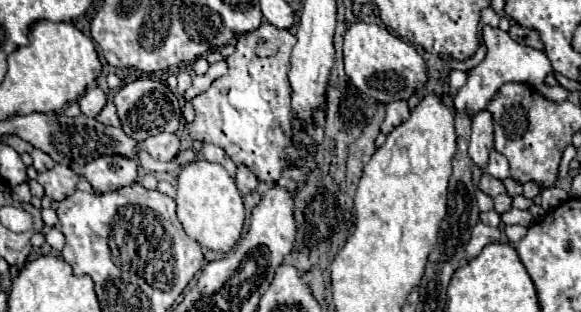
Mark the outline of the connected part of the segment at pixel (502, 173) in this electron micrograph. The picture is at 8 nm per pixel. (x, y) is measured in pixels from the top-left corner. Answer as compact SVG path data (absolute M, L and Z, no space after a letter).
M496 150L490 152L490 160L488 160L484 172L490 174L490 176L494 176L494 178L498 178L498 180L506 180L506 178L510 178L508 162L506 162L506 158L504 158L502 154L498 154Z

